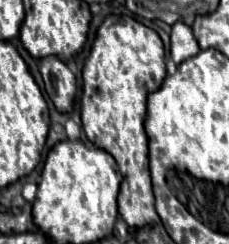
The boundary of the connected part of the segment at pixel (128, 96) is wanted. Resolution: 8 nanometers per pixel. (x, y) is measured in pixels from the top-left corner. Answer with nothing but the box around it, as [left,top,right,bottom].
[81,16,165,228]

